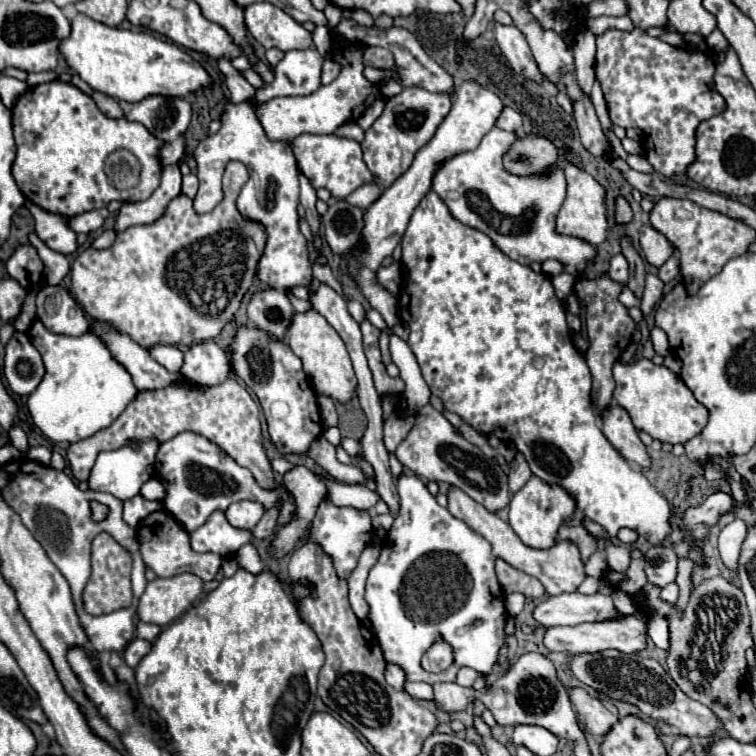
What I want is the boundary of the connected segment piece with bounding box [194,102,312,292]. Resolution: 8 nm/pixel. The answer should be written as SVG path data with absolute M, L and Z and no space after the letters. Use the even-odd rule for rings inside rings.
M248 102L242 104L226 104L222 114L222 128L218 134L202 140L194 150L194 158L198 162L198 180L200 188L194 198L196 212L204 214L214 210L222 202L220 176L224 174L224 166L228 160L240 160L250 170L250 180L244 184L242 194L236 200L236 206L242 216L250 220L258 220L266 226L268 242L264 254L258 262L258 280L272 290L292 290L296 286L310 286L312 268L308 262L306 238L298 230L298 200L300 200L300 182L298 182L298 166L296 158L288 146L288 142L270 142L264 134L262 124L254 116L254 108Z

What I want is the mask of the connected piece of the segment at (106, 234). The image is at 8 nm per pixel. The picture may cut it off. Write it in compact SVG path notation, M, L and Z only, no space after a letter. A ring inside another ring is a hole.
M110 228L110 230L104 230L100 236L94 238L92 248L98 248L98 250L102 250L102 248L110 248L110 246L114 244L114 240L116 240L116 232L114 232L112 228Z

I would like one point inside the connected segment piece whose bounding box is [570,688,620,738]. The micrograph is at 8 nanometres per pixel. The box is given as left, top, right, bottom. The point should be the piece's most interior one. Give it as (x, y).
(599, 716)

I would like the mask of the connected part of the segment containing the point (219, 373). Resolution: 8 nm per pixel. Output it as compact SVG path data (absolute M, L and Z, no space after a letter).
M214 340L194 344L186 352L184 366L180 368L180 372L190 380L194 380L196 384L216 386L222 384L232 374L230 356Z

